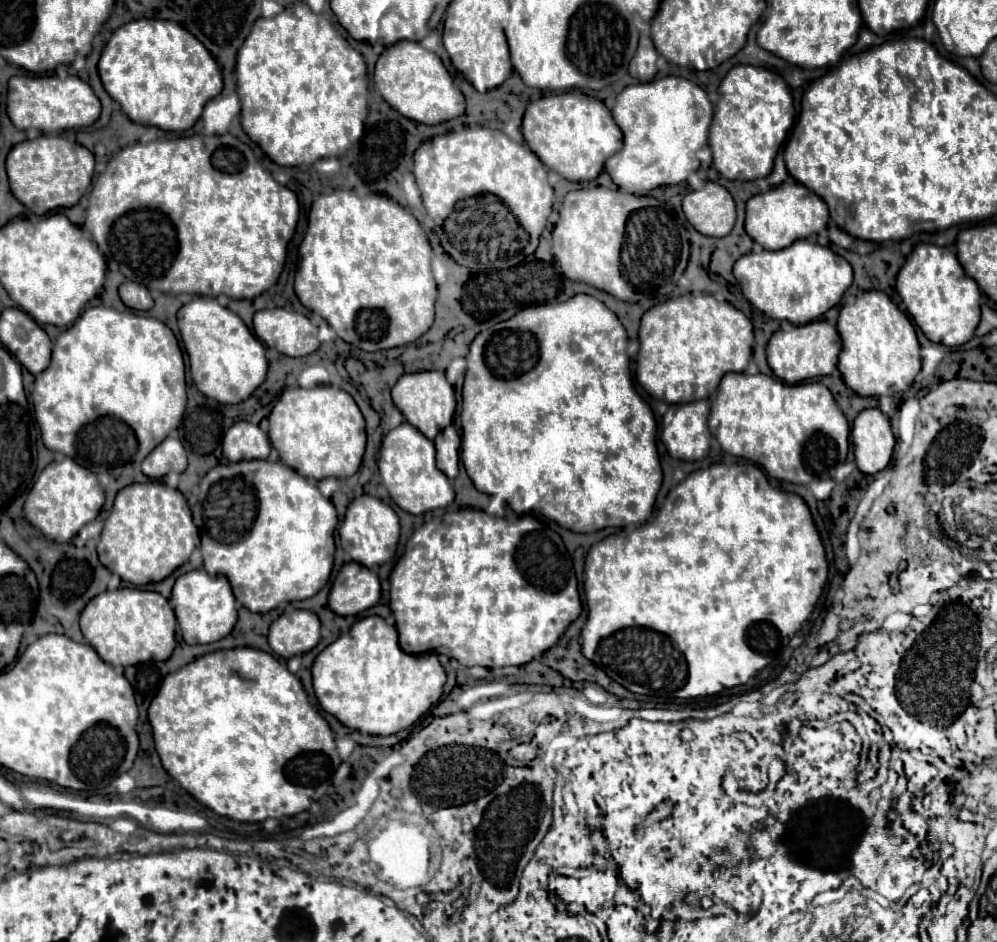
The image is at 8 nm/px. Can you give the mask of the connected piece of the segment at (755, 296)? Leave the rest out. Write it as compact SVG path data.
M797 240L783 250L761 248L741 256L733 266L745 298L773 320L789 320L791 324L807 324L833 308L853 282L851 264L827 246Z

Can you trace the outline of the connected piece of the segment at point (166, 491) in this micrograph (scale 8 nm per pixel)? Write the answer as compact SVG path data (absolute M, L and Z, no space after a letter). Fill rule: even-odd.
M145 482L131 484L117 494L115 506L105 520L97 554L109 572L121 576L121 580L129 584L143 586L165 580L175 568L189 560L191 552L199 545L199 529L193 524L183 494L163 482Z

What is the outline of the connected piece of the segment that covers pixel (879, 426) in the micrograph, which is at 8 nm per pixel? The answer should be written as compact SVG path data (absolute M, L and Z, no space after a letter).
M879 408L861 410L851 430L857 468L863 474L877 474L891 462L895 436L889 418Z

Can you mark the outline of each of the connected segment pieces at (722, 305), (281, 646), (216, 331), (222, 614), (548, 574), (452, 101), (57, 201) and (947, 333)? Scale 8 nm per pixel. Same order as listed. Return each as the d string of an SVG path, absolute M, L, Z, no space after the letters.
M685 294L665 304L657 304L647 310L641 318L641 330L638 334L641 348L636 358L637 382L647 394L669 404L685 404L697 398L709 398L715 394L723 374L727 372L745 372L751 346L753 346L753 324L751 320L729 302L719 302L711 294Z
M309 610L281 614L269 628L269 646L281 658L305 654L321 640L321 622Z
M195 298L185 304L177 312L177 324L189 354L193 382L207 398L225 404L239 404L265 382L269 364L263 342L249 332L235 312L219 306L215 298Z
M191 570L177 578L173 586L171 604L183 634L183 640L187 644L209 644L225 638L235 622L237 622L237 608L235 608L235 596L231 592L229 580L225 576L213 578L205 570Z
M459 508L455 512L447 512L441 518L433 518L431 522L423 524L407 542L405 554L399 558L391 572L391 606L392 615L395 616L395 626L399 632L399 644L407 654L447 654L449 658L455 658L463 666L485 666L485 668L501 668L501 666L521 666L531 662L535 656L547 652L559 636L567 630L567 626L579 618L581 614L581 600L577 590L577 578L571 564L571 558L565 550L565 546L549 536L549 530L533 516L523 516L517 522L507 522L505 518L489 516L483 510L477 508Z
M403 40L389 46L379 56L373 78L385 102L405 118L411 118L415 122L431 126L457 118L465 112L465 96L453 84L453 78L443 66L441 58L423 48L419 42Z
M39 136L15 144L7 156L7 174L15 198L33 214L47 214L57 208L71 208L87 192L95 170L93 154L61 136Z
M919 244L897 274L897 292L923 334L937 344L961 346L971 340L981 318L979 286L969 278L949 248Z

